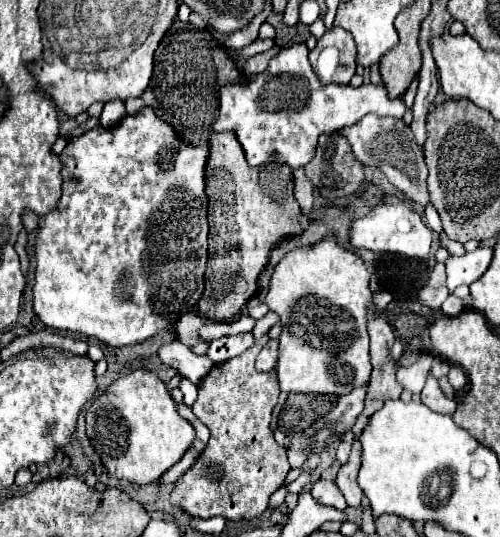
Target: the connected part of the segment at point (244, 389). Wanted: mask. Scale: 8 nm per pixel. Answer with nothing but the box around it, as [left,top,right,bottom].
[170,336,290,520]

